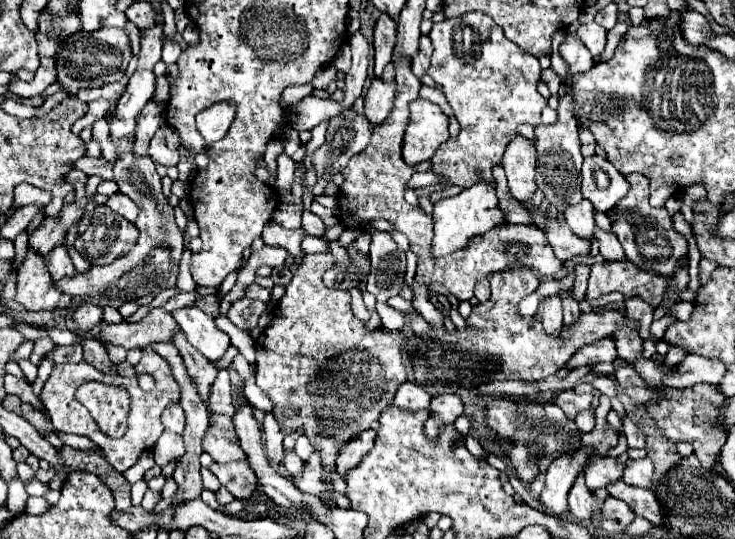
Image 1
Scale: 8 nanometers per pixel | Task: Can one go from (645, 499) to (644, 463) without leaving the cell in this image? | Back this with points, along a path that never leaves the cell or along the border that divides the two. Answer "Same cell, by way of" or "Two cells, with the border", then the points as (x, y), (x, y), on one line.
Two cells, with the border (622, 479), (623, 482), (625, 482), (625, 484), (630, 484), (631, 486), (639, 488), (652, 489)

